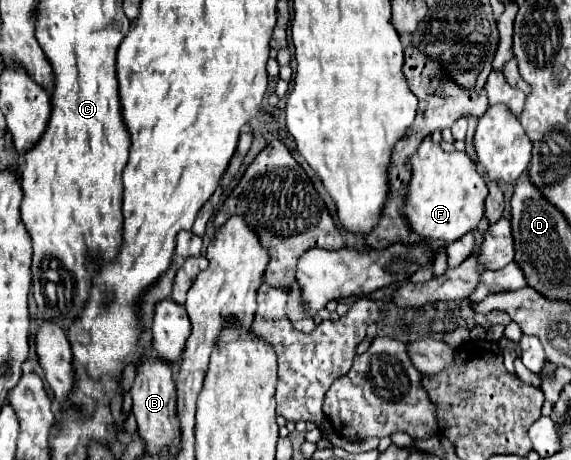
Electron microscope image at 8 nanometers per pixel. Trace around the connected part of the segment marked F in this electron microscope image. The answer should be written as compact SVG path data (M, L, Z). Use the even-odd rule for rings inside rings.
M427 136L409 162L413 168L413 178L407 202L403 206L403 214L411 230L417 232L421 238L445 244L455 242L463 234L475 230L485 214L483 202L487 198L487 184L485 178L477 172L477 164L469 158L469 154L447 154Z

